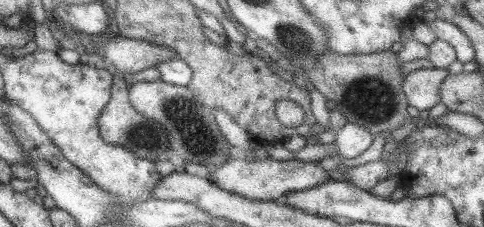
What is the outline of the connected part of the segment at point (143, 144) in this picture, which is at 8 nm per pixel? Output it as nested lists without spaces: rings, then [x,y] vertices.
[[[113,70],[111,81],[111,97],[102,107],[97,120],[98,134],[105,143],[124,147],[127,151],[134,153],[141,159],[156,160],[158,156],[165,156],[169,151],[168,135],[164,128],[160,127],[156,121],[147,119],[144,115],[137,113],[130,104],[128,95],[129,87],[122,77]]]

